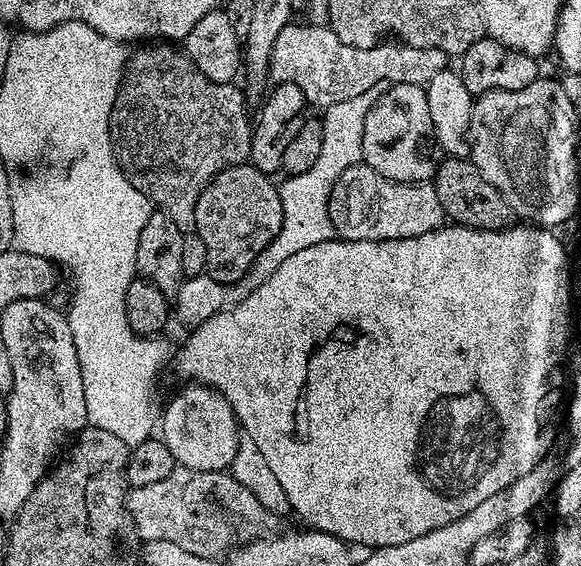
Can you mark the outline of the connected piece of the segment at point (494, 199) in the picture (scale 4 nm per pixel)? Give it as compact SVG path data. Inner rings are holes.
M452 154L449 160L441 159L436 165L434 183L438 202L442 202L445 217L453 225L461 228L481 228L482 230L498 230L509 227L513 223L512 207L506 202L503 192L499 192L474 166L471 159L460 154Z

